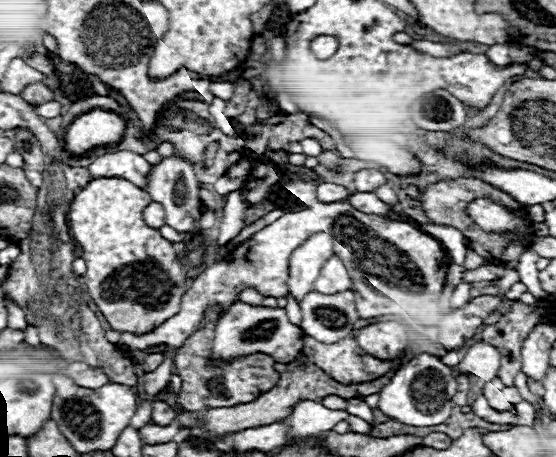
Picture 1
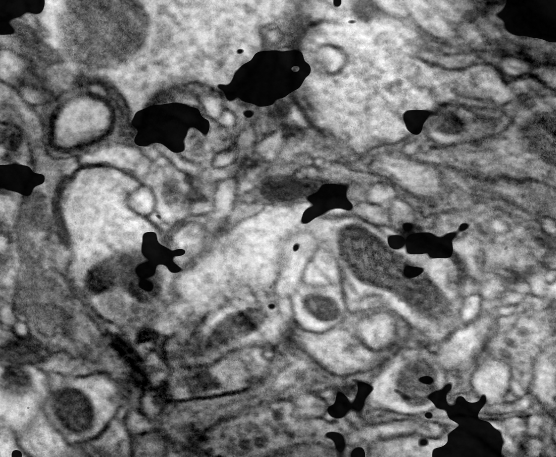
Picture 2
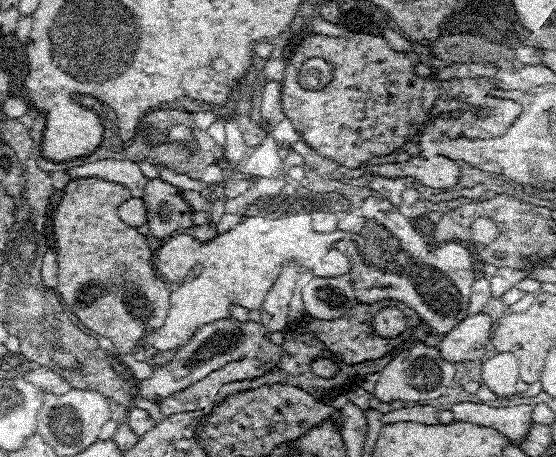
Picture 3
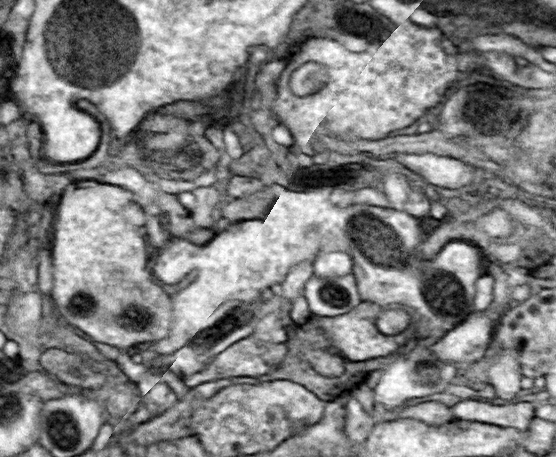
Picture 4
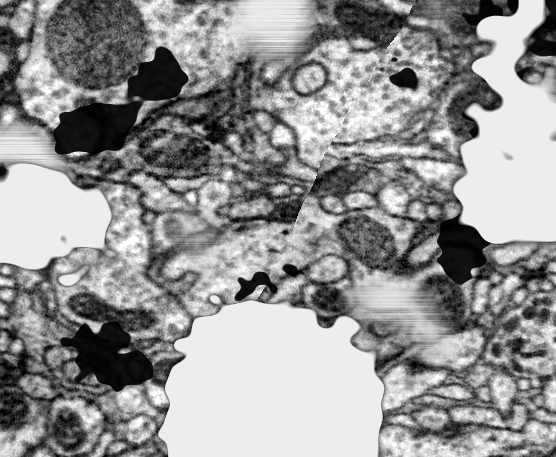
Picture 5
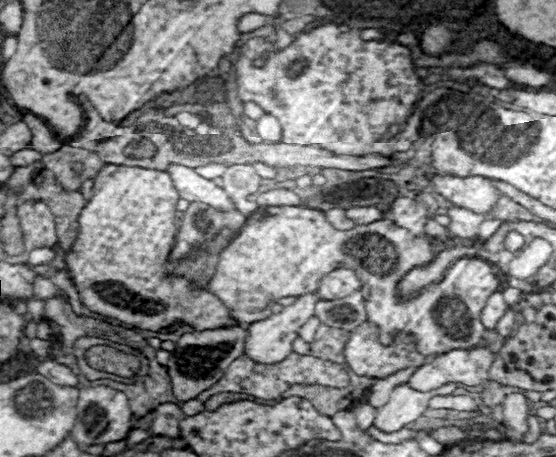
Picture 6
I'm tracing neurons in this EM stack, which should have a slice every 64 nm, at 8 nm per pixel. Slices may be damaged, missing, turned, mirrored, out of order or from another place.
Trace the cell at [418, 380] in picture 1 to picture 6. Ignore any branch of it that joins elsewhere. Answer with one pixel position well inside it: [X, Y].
[405, 405]

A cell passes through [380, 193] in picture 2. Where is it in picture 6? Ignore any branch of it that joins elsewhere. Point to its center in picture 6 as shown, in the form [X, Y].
[408, 213]

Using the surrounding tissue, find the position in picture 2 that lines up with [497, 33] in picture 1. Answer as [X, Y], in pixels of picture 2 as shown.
[508, 45]

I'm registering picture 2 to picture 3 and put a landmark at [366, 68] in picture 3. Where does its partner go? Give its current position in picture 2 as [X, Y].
[375, 55]

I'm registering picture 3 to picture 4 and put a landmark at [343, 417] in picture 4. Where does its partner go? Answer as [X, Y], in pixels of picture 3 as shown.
[340, 420]

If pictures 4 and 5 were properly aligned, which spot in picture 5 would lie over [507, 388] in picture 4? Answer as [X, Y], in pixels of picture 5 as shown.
[503, 391]

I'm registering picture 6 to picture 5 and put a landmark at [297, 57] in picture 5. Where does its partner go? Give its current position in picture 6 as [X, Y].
[287, 45]

